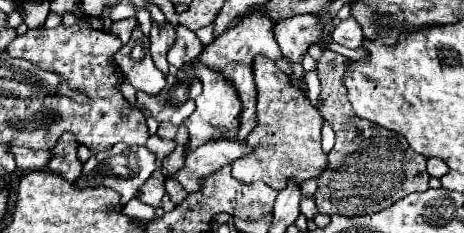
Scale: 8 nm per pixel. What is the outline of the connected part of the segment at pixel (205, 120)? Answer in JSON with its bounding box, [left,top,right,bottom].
[184,60,242,150]

